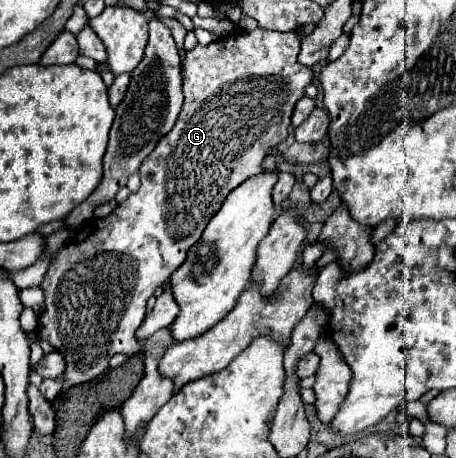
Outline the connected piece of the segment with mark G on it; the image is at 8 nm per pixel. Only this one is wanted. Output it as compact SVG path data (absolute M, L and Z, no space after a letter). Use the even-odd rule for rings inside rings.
M253 29L253 31L237 31L237 33L231 33L227 37L221 37L209 45L197 45L195 49L191 49L185 59L183 59L183 71L185 71L185 81L183 81L183 95L185 95L185 103L183 103L183 109L179 113L179 119L173 127L171 133L167 133L161 143L155 147L153 155L149 159L143 161L141 165L141 187L137 193L131 193L123 203L117 205L117 209L107 215L105 219L93 219L85 225L85 237L83 237L83 229L79 229L73 239L69 241L69 245L65 245L61 251L55 253L53 257L53 263L41 283L41 289L45 293L45 309L39 317L39 325L37 325L37 335L45 341L49 341L67 361L67 369L63 373L63 379L65 379L65 385L81 385L81 383L87 383L95 377L99 377L107 365L109 365L109 359L115 355L115 353L125 353L125 355L135 355L141 351L141 343L135 339L135 331L137 327L141 325L143 317L145 317L145 305L147 305L147 299L155 293L157 287L161 287L175 269L179 269L185 261L185 255L189 251L189 247L193 243L199 241L203 229L207 227L207 223L211 221L211 217L219 211L219 207L223 205L225 197L237 187L241 185L245 179L257 175L263 171L263 159L267 157L267 151L277 147L281 141L285 141L287 133L289 133L289 127L291 127L291 115L293 115L293 109L295 109L295 103L305 97L305 87L313 81L313 71L305 65L301 65L297 61L297 55L299 55L299 49L301 49L301 41L303 41L303 35L299 29L293 29L293 31L267 31L267 29Z

